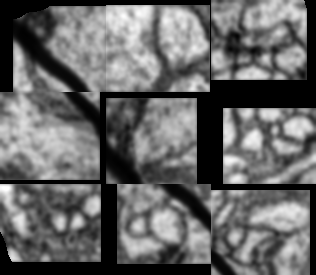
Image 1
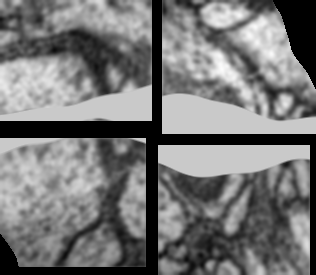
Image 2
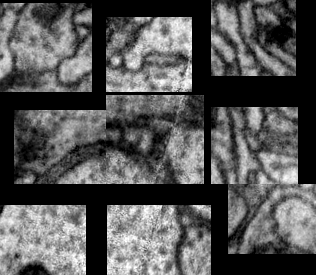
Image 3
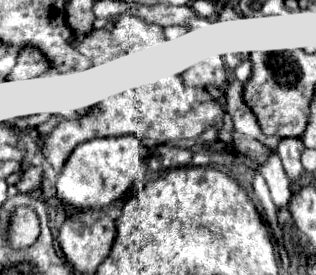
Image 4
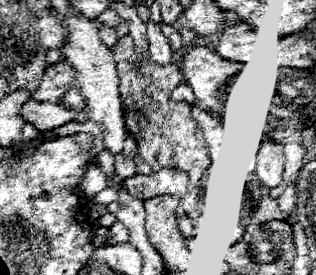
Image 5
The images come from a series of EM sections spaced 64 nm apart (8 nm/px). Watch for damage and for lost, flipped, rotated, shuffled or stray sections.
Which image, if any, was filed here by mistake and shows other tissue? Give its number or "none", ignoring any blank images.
5

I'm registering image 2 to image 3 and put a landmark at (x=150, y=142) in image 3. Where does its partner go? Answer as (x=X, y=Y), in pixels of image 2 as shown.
(x=127, y=149)

